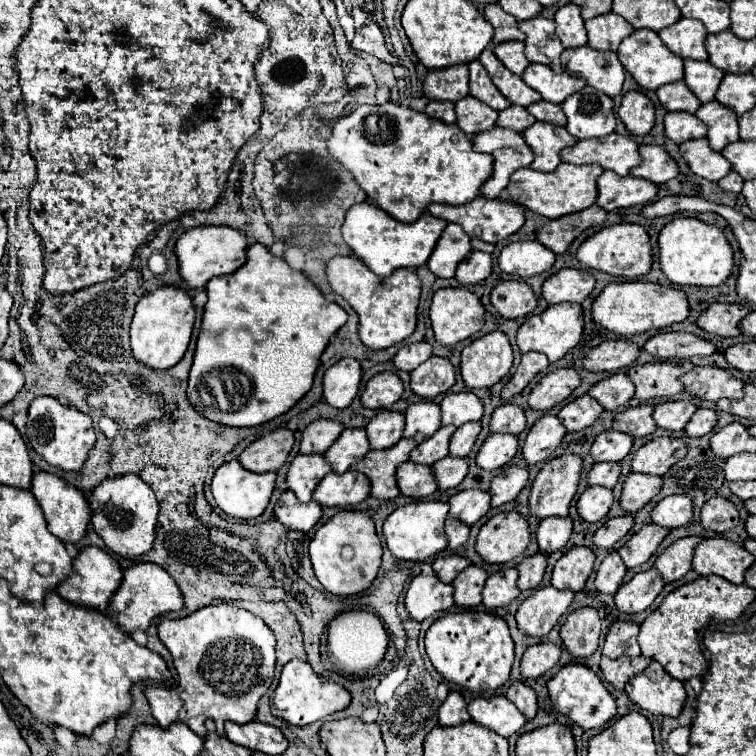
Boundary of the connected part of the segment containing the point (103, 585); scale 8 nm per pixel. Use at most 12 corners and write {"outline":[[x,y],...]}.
{"outline":[[96,546],[80,550],[56,592],[106,612],[122,570]]}

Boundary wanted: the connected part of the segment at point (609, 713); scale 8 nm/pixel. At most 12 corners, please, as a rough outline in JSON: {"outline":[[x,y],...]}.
{"outline":[[584,664],[548,680],[554,708],[582,730],[604,728],[616,700]]}

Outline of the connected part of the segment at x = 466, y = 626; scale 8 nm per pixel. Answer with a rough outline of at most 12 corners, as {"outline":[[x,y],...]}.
{"outline":[[454,612],[426,630],[434,668],[472,692],[508,682],[504,618]]}

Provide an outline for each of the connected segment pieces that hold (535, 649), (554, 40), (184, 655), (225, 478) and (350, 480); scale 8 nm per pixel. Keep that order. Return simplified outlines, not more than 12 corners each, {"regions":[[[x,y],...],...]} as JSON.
{"regions":[[[552,642],[530,646],[522,676],[538,678],[558,664],[562,648]],[[554,20],[518,22],[526,34],[526,58],[562,72],[564,46]],[[218,602],[162,620],[178,672],[144,688],[162,728],[254,720],[276,638]],[[238,460],[216,470],[212,494],[228,516],[258,518],[276,472],[256,474]],[[354,470],[330,472],[314,500],[354,506],[368,498],[370,480]]]}

